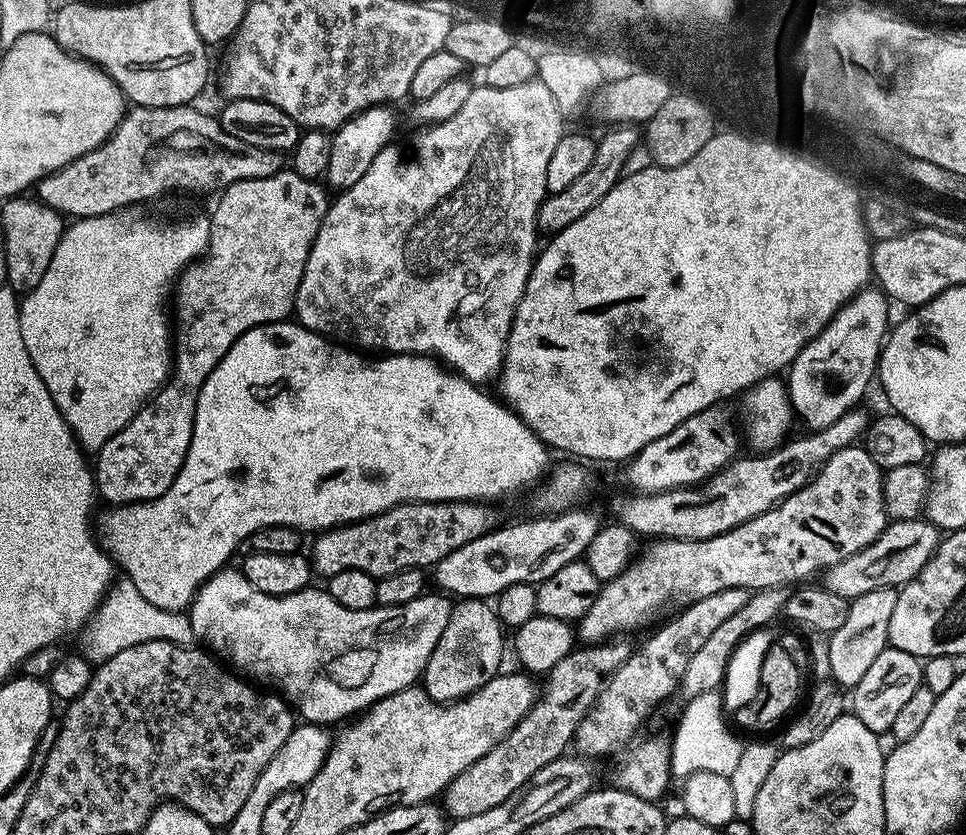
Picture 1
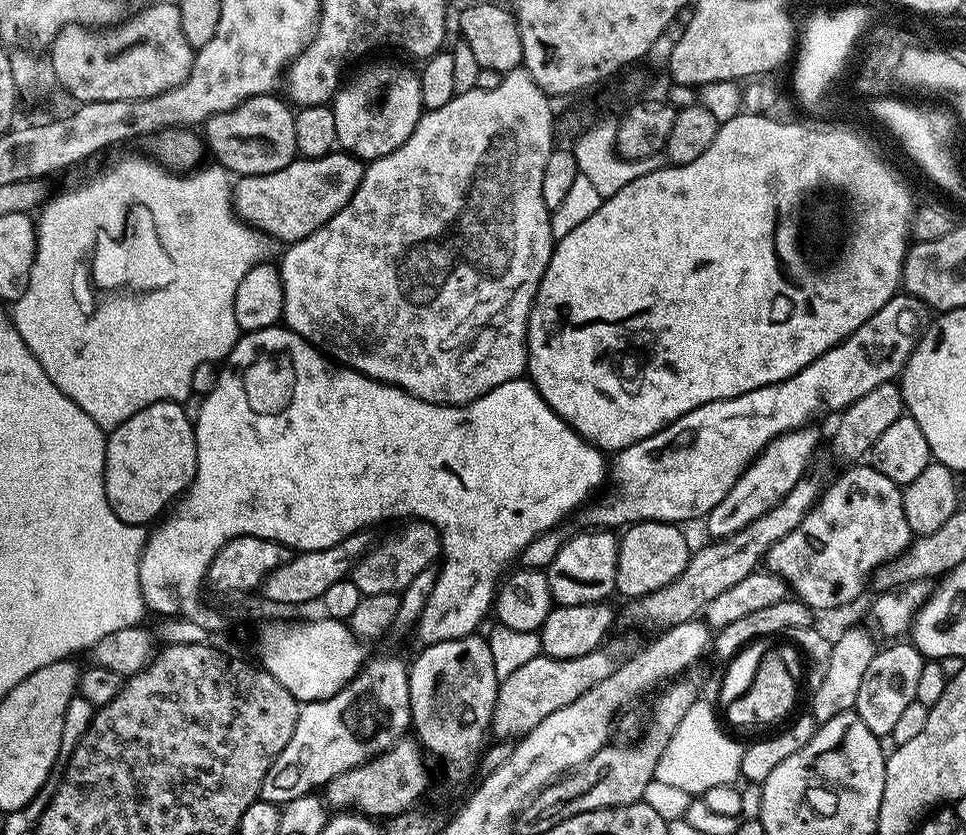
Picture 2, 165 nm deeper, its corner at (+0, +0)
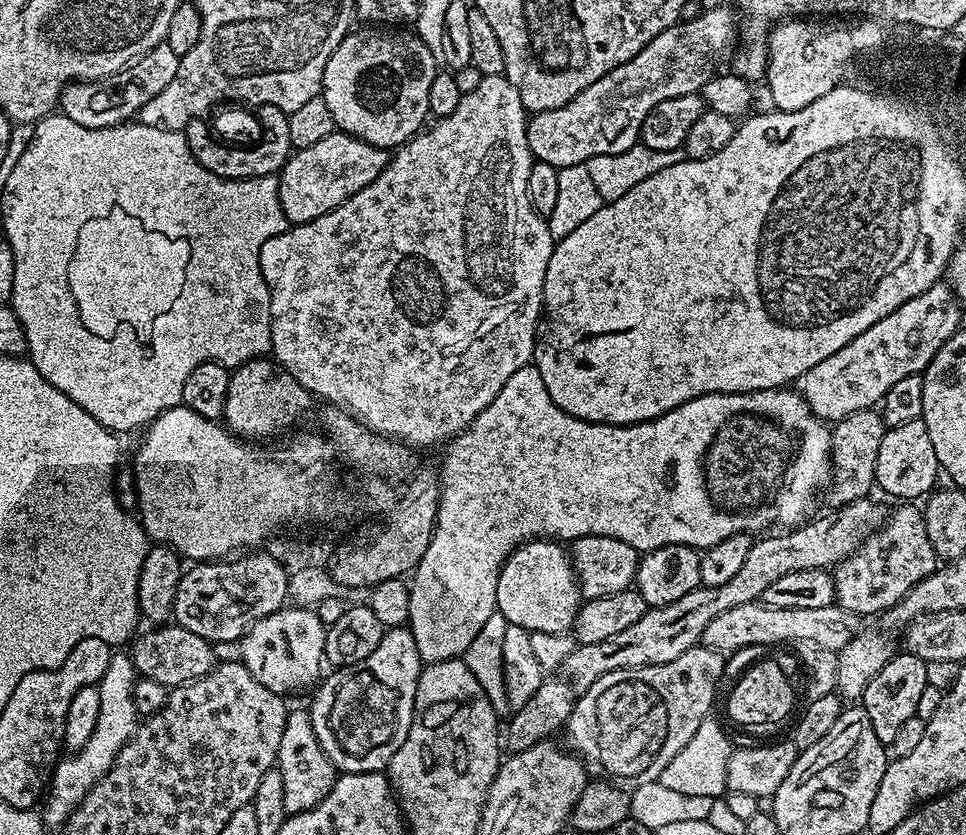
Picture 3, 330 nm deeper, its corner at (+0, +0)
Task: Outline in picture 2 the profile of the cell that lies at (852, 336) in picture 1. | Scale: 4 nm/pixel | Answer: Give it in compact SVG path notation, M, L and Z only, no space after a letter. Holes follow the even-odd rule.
M812 427L795 428L793 432L774 438L760 451L759 456L736 479L734 486L730 486L726 498L722 498L722 502L718 502L718 506L708 512L706 523L709 537L723 538L738 534L750 526L754 518L762 518L762 514L774 510L782 498L792 493L794 486L798 486L798 482L809 471L808 463L820 444L820 432Z

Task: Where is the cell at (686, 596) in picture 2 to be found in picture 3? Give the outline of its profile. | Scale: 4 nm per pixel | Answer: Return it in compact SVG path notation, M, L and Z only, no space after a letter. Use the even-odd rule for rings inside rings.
M876 408L858 410L846 418L831 425L832 433L832 470L830 483L827 485L829 505L841 508L855 500L863 500L876 484L876 467L878 466L878 446L886 431L883 415Z

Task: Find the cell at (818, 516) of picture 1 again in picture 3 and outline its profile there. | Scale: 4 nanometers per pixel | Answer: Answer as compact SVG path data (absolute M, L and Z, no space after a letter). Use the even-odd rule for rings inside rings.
M912 502L897 505L893 512L891 509L887 513L884 527L865 538L860 548L835 565L832 572L836 587L835 603L858 618L879 617L938 567L934 546L930 546L930 538L926 538L923 511Z

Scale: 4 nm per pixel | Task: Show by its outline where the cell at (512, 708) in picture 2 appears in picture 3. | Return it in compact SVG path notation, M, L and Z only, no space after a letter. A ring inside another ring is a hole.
M872 499L855 500L841 508L832 508L817 520L812 518L791 530L781 531L784 532L781 536L765 535L760 538L765 540L757 539L750 554L746 554L745 564L738 574L734 574L734 578L730 578L730 582L724 582L717 588L701 586L690 590L690 594L682 594L678 602L670 602L661 608L649 607L648 612L638 618L638 622L633 622L627 630L621 630L602 642L577 644L563 664L563 675L573 689L581 693L594 686L602 674L610 674L610 670L674 662L678 654L686 654L686 650L700 644L700 636L713 618L718 618L718 614L726 610L734 610L734 606L757 603L763 597L766 586L772 585L777 578L794 570L831 569L854 554L865 538L884 527L886 508Z

